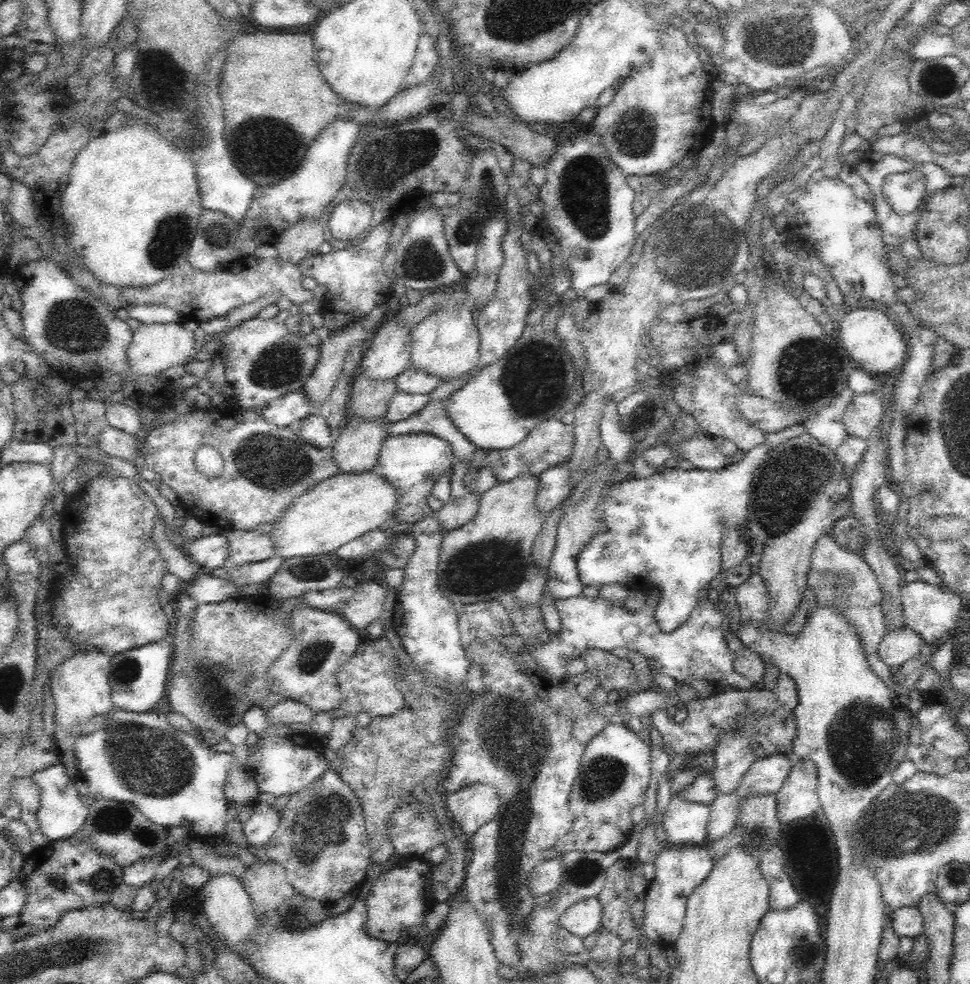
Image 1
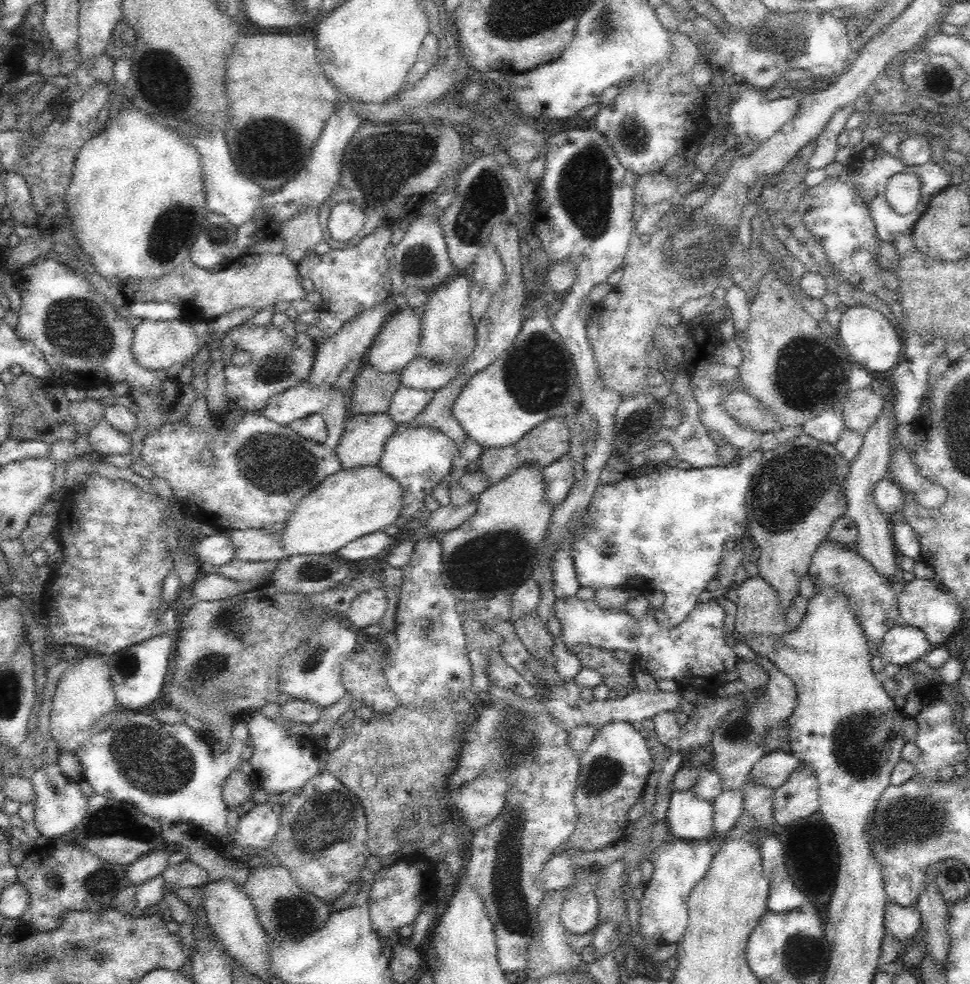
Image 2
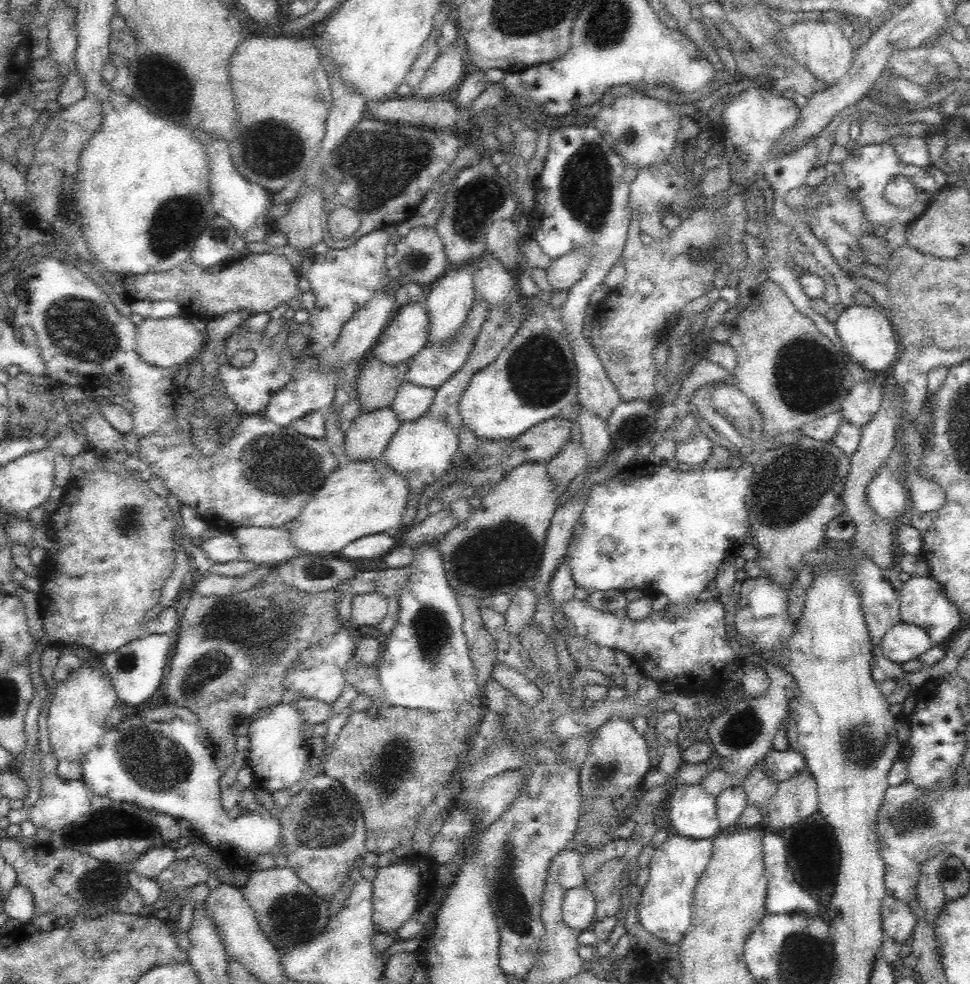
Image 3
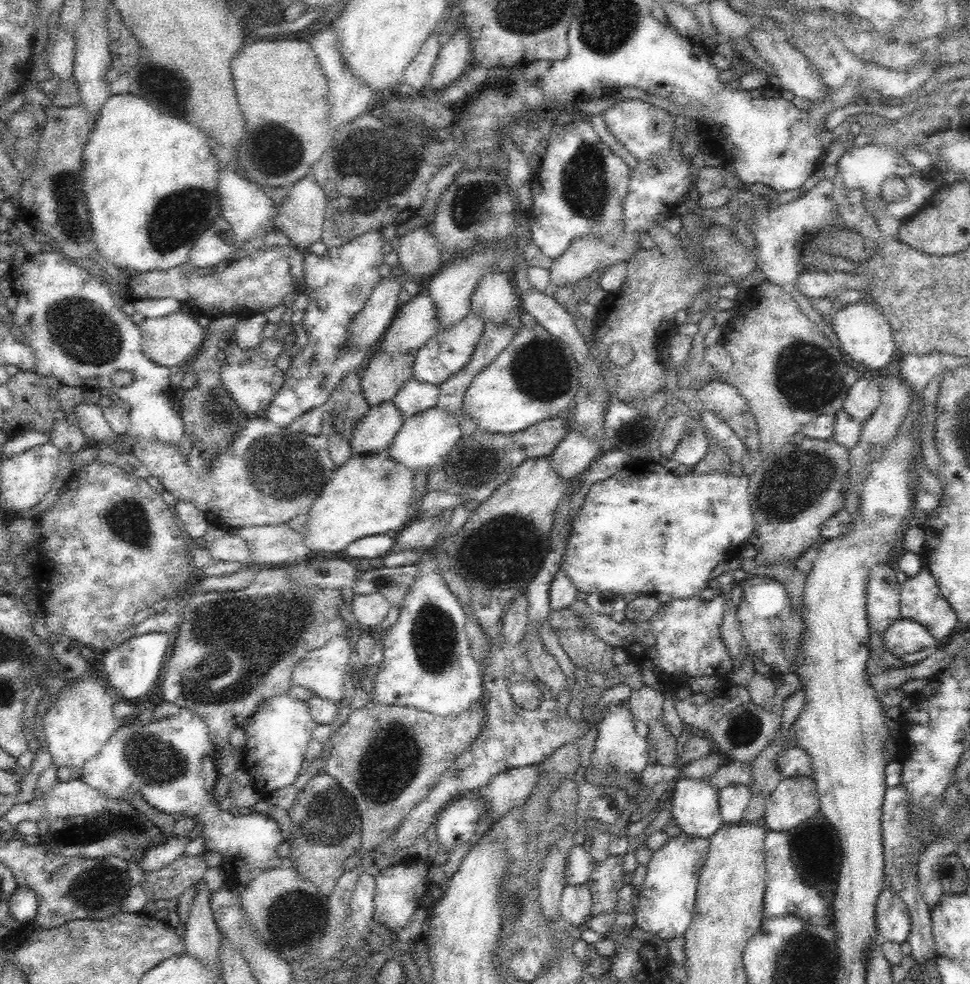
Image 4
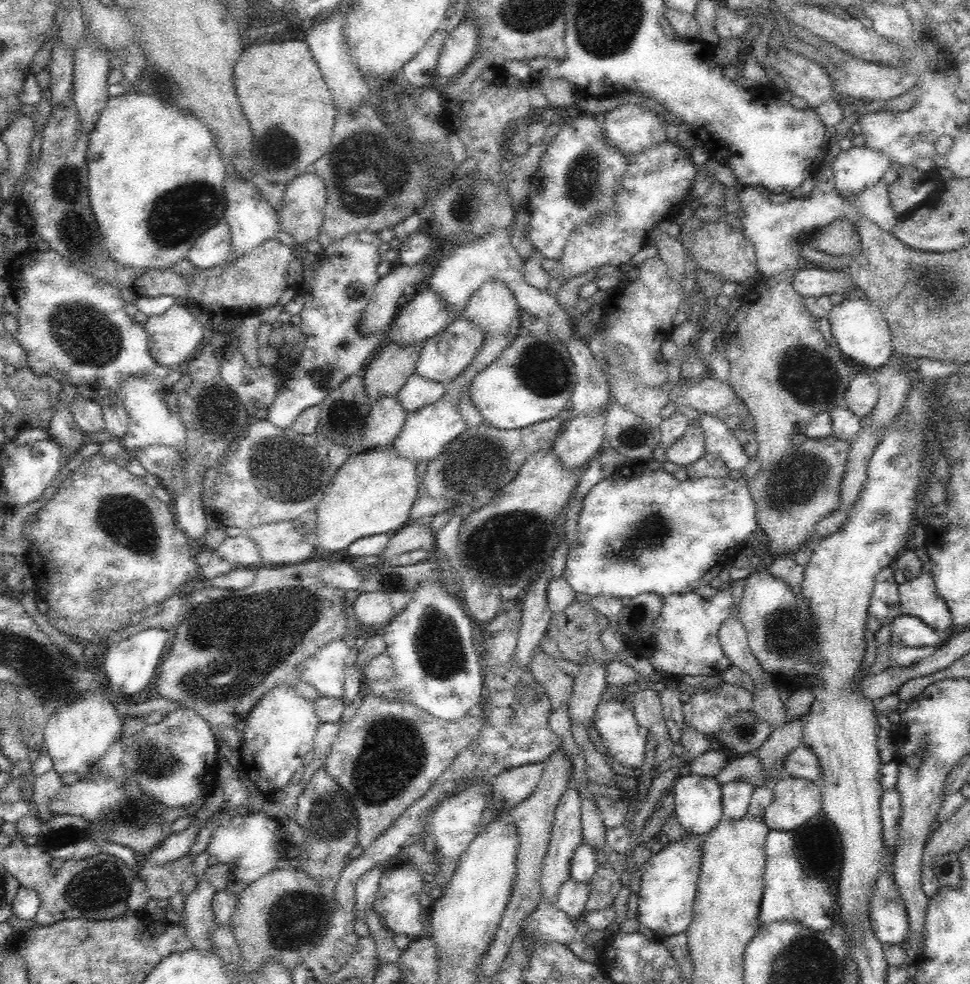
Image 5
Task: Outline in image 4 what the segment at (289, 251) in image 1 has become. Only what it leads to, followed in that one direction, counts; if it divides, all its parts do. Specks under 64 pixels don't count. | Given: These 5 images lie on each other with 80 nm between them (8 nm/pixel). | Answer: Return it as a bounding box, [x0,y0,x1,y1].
[271,176,327,252]

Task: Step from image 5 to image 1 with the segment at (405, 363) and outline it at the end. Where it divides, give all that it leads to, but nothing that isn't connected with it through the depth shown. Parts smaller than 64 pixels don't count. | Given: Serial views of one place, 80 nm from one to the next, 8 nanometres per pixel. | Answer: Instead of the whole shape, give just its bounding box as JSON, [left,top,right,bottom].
[345,376,398,420]

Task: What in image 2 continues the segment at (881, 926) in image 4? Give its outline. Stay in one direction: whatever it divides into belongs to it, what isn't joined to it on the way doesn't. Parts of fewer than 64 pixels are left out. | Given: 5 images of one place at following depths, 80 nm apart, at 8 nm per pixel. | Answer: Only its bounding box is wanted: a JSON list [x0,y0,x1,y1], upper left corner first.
[885,903,921,941]

